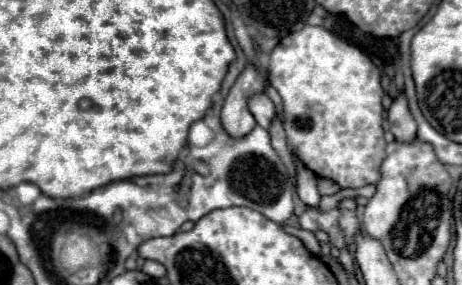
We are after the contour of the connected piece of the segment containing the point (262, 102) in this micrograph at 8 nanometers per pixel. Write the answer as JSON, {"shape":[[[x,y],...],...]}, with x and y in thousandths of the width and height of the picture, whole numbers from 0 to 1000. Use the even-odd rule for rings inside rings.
{"shape":[[[554,326],[554,333],[541,333],[537,347],[537,382],[541,396],[550,404],[554,432],[571,453],[584,446],[584,425],[593,411],[593,361],[580,347],[576,326]]]}

